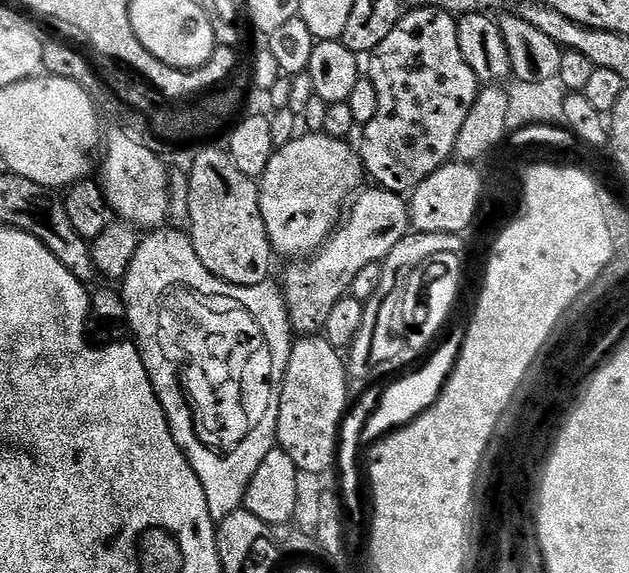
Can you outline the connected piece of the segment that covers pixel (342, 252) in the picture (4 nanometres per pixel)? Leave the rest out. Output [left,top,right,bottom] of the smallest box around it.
[282,189,412,335]

